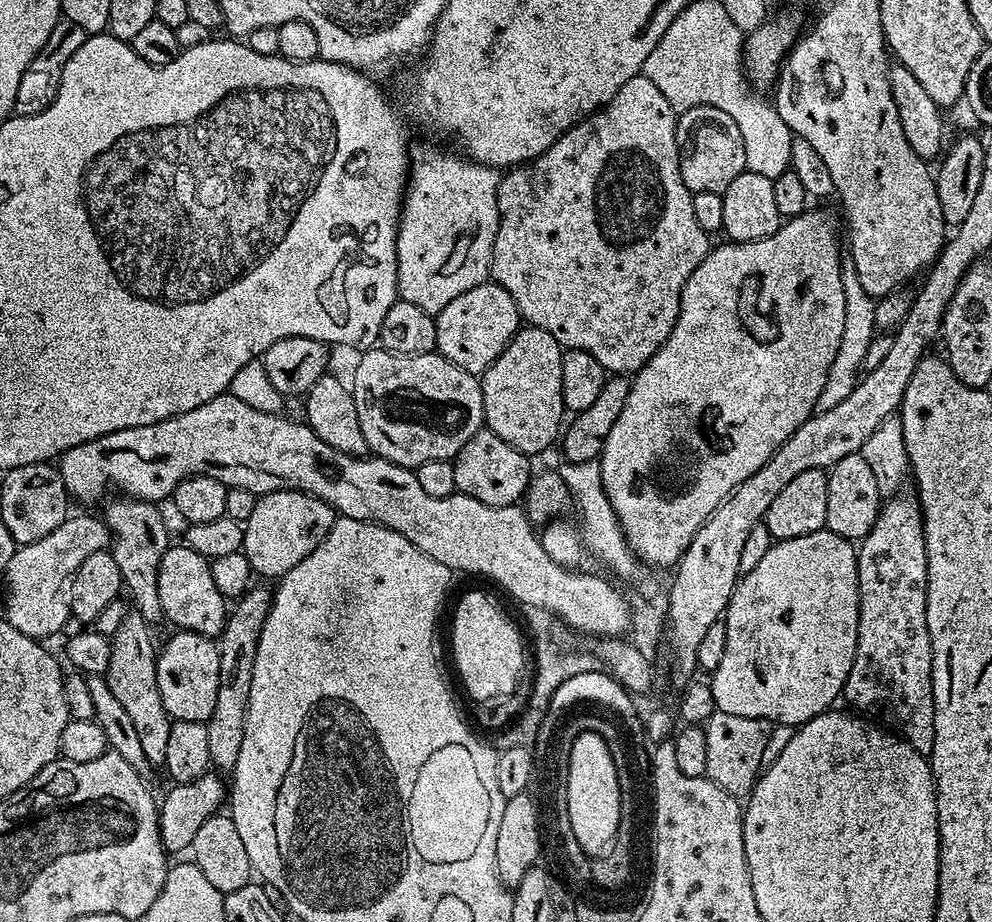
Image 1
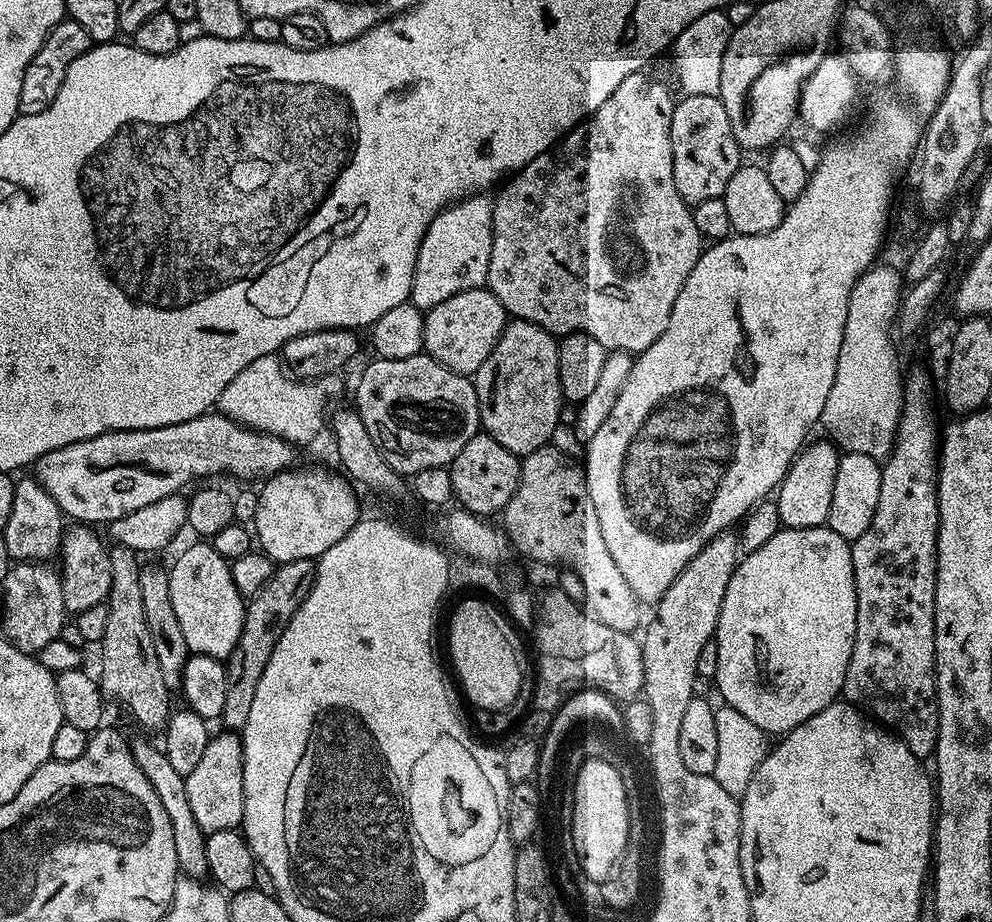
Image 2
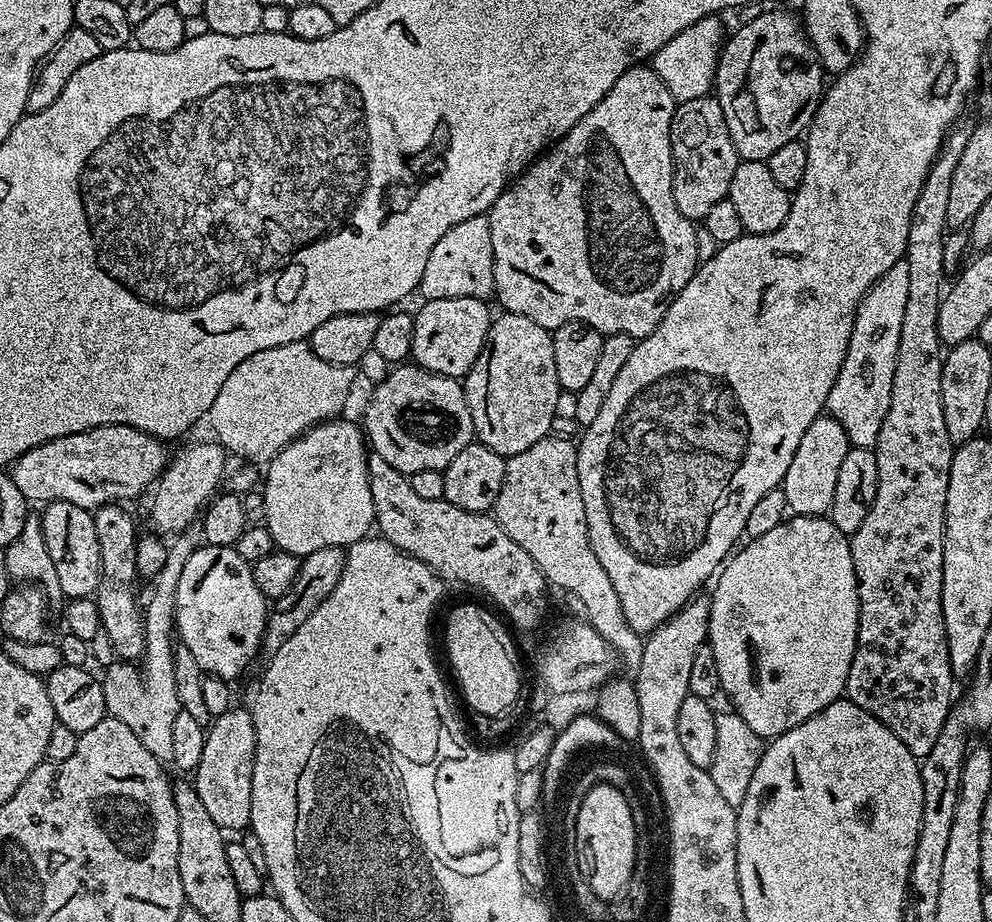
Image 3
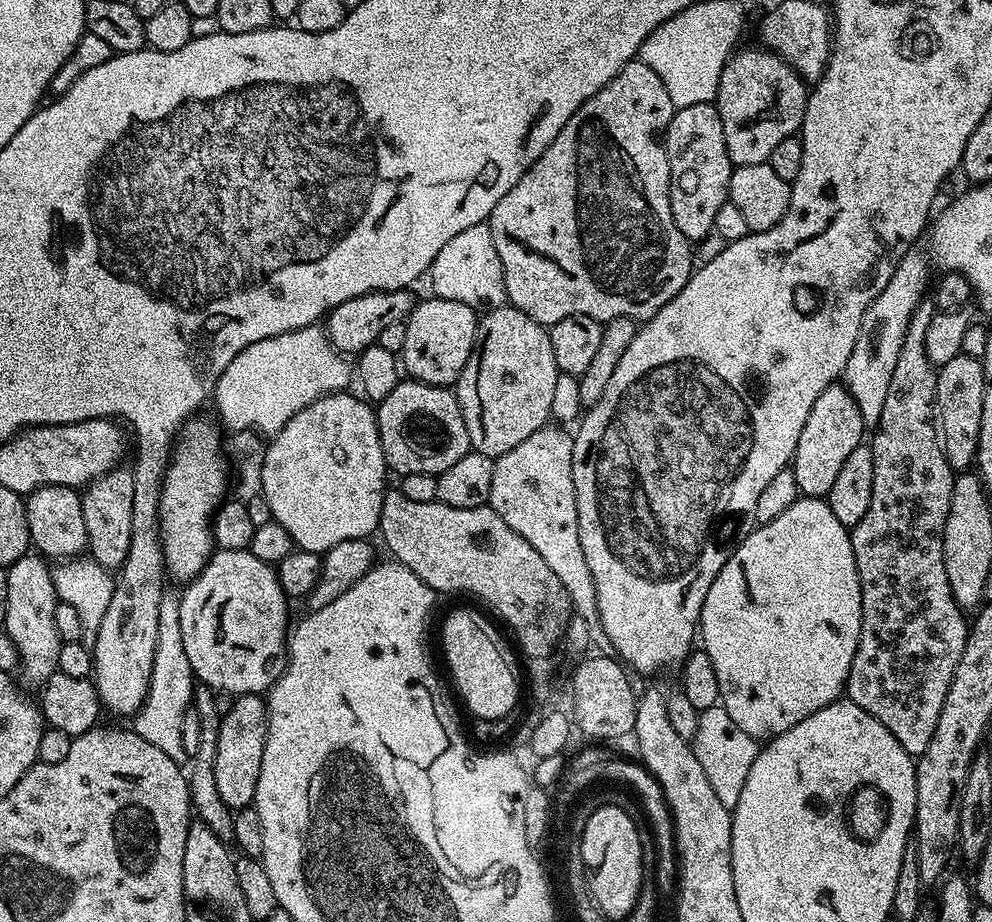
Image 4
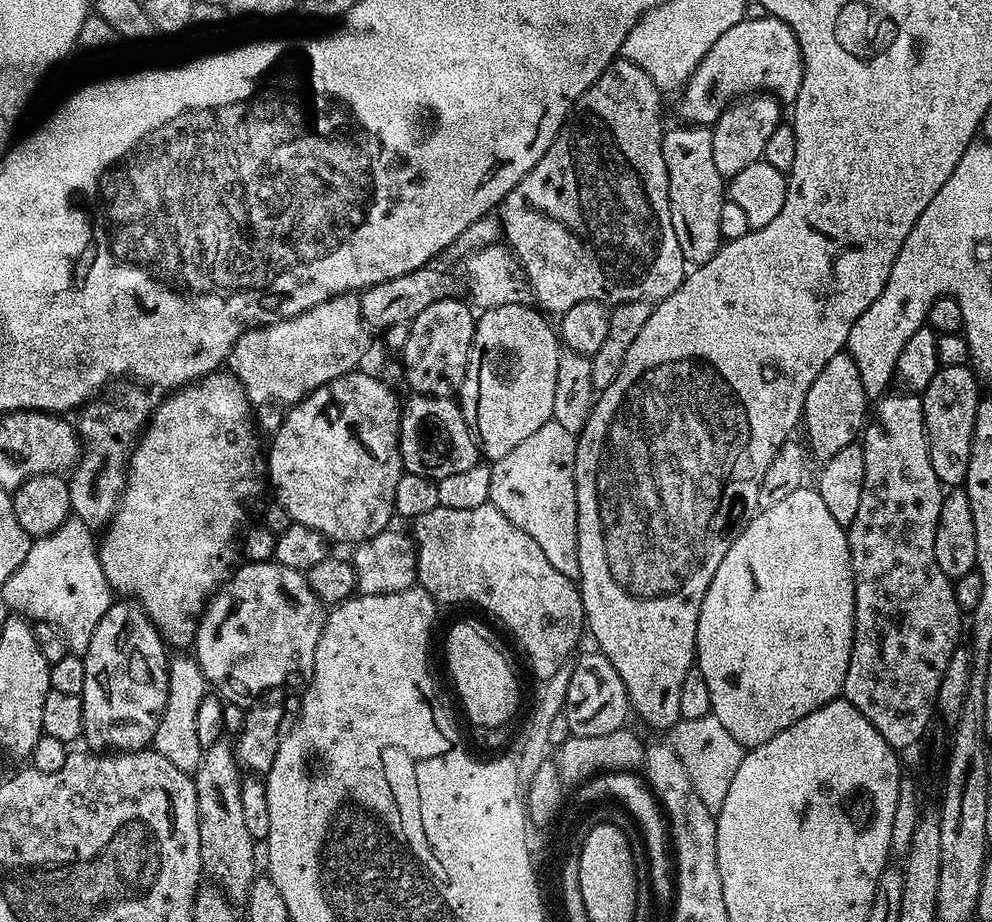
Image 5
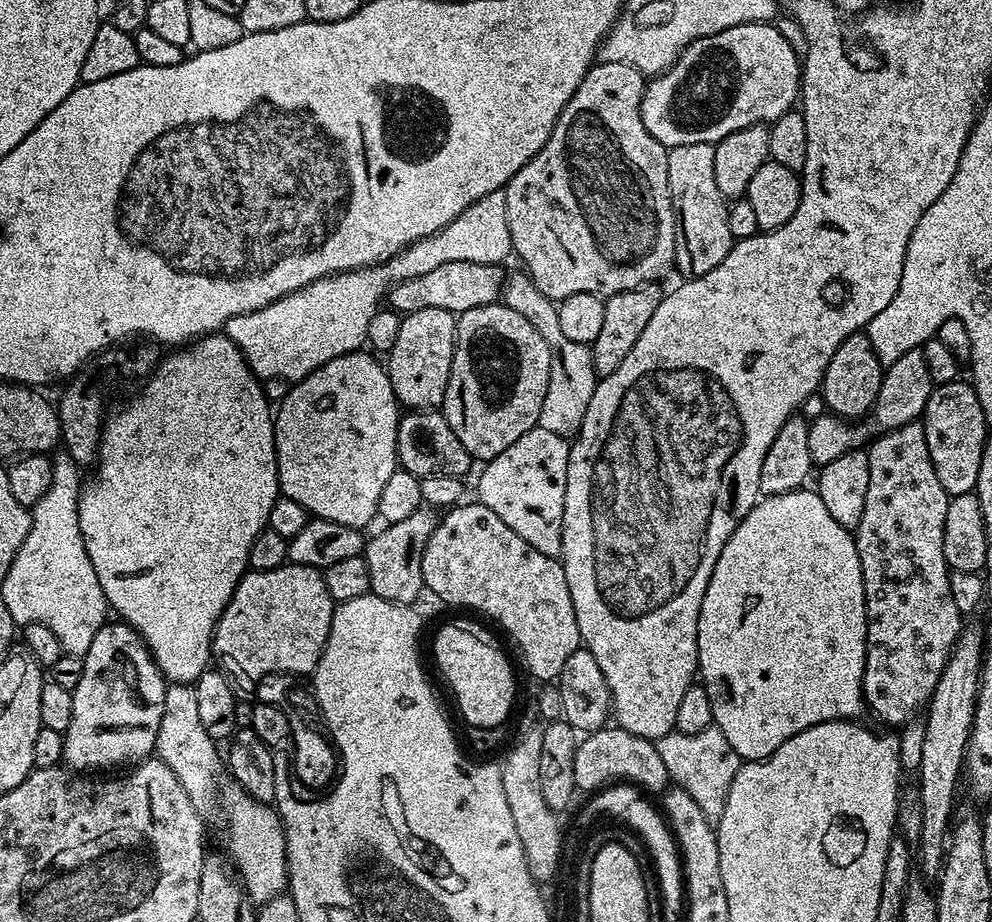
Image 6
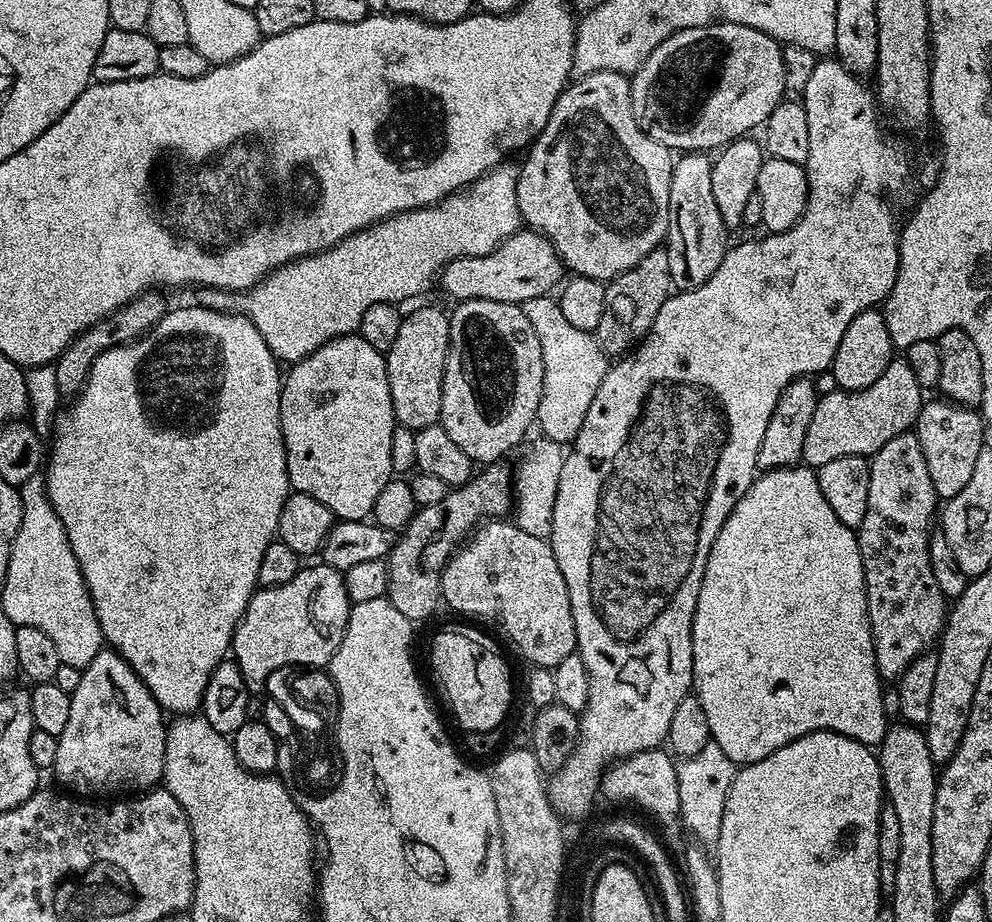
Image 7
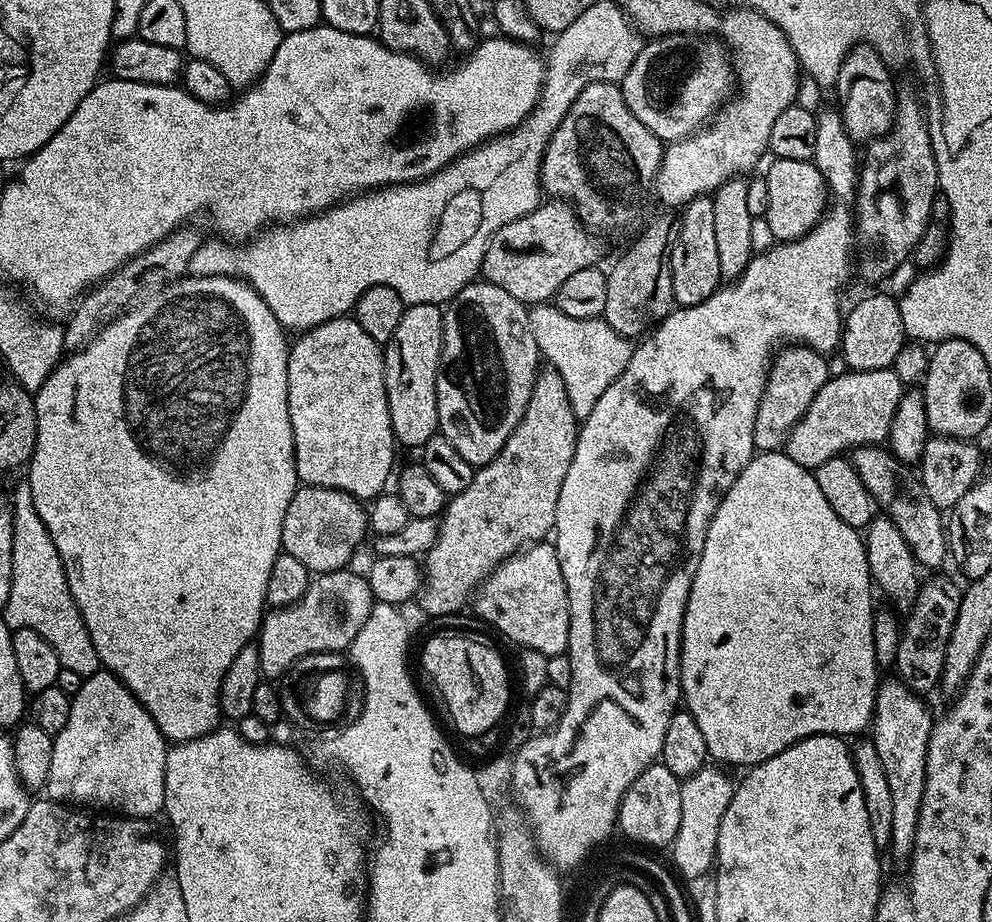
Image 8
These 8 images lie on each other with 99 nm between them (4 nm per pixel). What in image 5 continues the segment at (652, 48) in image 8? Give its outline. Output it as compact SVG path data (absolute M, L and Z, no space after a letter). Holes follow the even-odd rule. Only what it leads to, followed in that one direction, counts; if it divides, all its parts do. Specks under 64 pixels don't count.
M759 14L745 18L704 56L692 79L684 85L680 116L688 126L712 126L737 100L753 94L778 94L784 102L794 102L804 85L804 54L795 29L776 16Z

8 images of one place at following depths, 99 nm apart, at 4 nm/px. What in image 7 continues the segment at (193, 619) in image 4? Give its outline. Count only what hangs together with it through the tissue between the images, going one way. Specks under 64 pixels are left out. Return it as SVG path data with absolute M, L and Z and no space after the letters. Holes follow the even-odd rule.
M323 562L312 564L309 568L308 565L301 567L300 572L290 578L290 582L273 588L260 588L250 598L232 635L231 655L250 682L264 682L274 670L280 667L292 668L296 664L305 664L302 666L308 670L323 669L334 658L346 634L346 622L352 613L352 605L343 572Z

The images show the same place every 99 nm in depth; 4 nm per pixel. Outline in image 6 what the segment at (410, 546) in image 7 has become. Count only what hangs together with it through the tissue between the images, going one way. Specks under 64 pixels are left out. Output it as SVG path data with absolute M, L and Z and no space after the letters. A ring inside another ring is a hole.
M422 506L410 514L410 518L402 518L402 522L381 527L376 537L365 543L363 550L364 561L370 574L371 595L389 600L395 604L415 605L420 592L425 591L422 578L422 554L430 534L434 534L438 516L433 509Z

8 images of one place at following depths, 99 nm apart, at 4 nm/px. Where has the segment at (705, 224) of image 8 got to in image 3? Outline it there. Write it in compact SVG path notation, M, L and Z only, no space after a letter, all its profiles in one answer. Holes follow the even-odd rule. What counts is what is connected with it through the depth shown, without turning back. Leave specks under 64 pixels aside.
M715 95L694 98L685 104L677 103L670 142L674 202L687 220L703 222L709 210L726 199L730 190L730 178L734 178L738 163L730 130L726 126L726 114L722 114L722 106Z

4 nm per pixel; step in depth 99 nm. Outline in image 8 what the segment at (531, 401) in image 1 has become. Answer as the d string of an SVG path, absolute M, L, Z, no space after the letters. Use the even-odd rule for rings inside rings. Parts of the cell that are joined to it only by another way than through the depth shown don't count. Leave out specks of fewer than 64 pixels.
M473 282L448 301L443 313L444 341L440 347L436 379L440 423L438 432L445 436L450 446L454 446L454 450L458 450L458 454L462 454L462 458L466 458L466 462L474 466L489 464L502 450L506 438L510 438L514 426L518 426L524 417L542 364L540 348L534 342L534 334L530 330L528 308L518 298L506 294L502 286Z

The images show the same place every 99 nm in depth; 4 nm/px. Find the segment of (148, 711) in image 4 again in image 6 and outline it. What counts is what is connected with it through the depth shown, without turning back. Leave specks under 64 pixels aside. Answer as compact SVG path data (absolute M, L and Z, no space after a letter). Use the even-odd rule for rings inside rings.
M169 683L164 690L164 709L162 722L158 726L155 755L166 766L170 766L170 770L174 770L174 778L182 782L182 790L190 794L190 802L194 802L201 817L209 825L217 824L224 831L223 851L238 873L248 899L253 905L259 906L270 898L281 895L288 887L288 869L284 863L284 825L280 823L280 813L275 807L250 798L250 794L246 794L246 790L242 790L242 786L238 786L238 782L229 776L221 749L219 752L216 748L219 748L217 741L212 740L202 726L195 687Z

